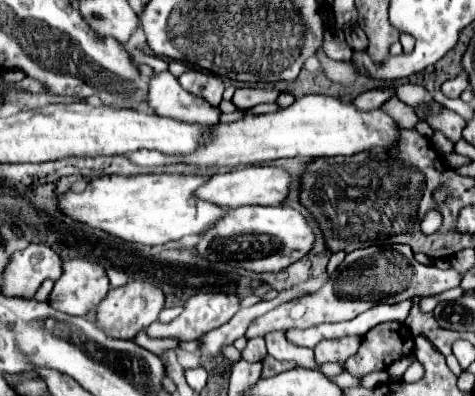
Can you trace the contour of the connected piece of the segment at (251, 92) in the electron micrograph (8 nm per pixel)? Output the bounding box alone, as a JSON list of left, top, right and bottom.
[232,88,280,110]

